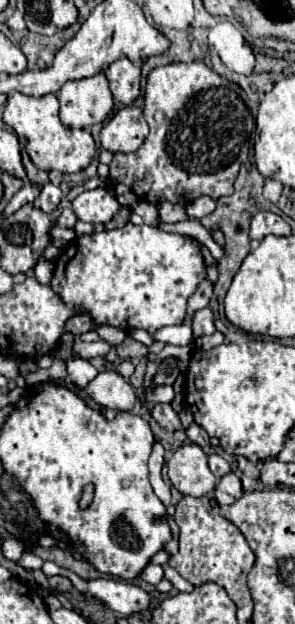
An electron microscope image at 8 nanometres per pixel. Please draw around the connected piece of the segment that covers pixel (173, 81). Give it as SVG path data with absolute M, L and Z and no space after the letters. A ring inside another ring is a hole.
M203 61L169 63L163 67L155 67L147 77L143 113L149 123L149 135L135 153L113 155L113 161L109 165L109 179L113 183L127 185L139 199L153 205L161 201L187 205L201 195L209 195L213 199L231 195L239 167L249 155L251 133L255 131L255 119L243 103L241 89L237 83L217 75ZM157 111L165 115L163 123L155 119Z

